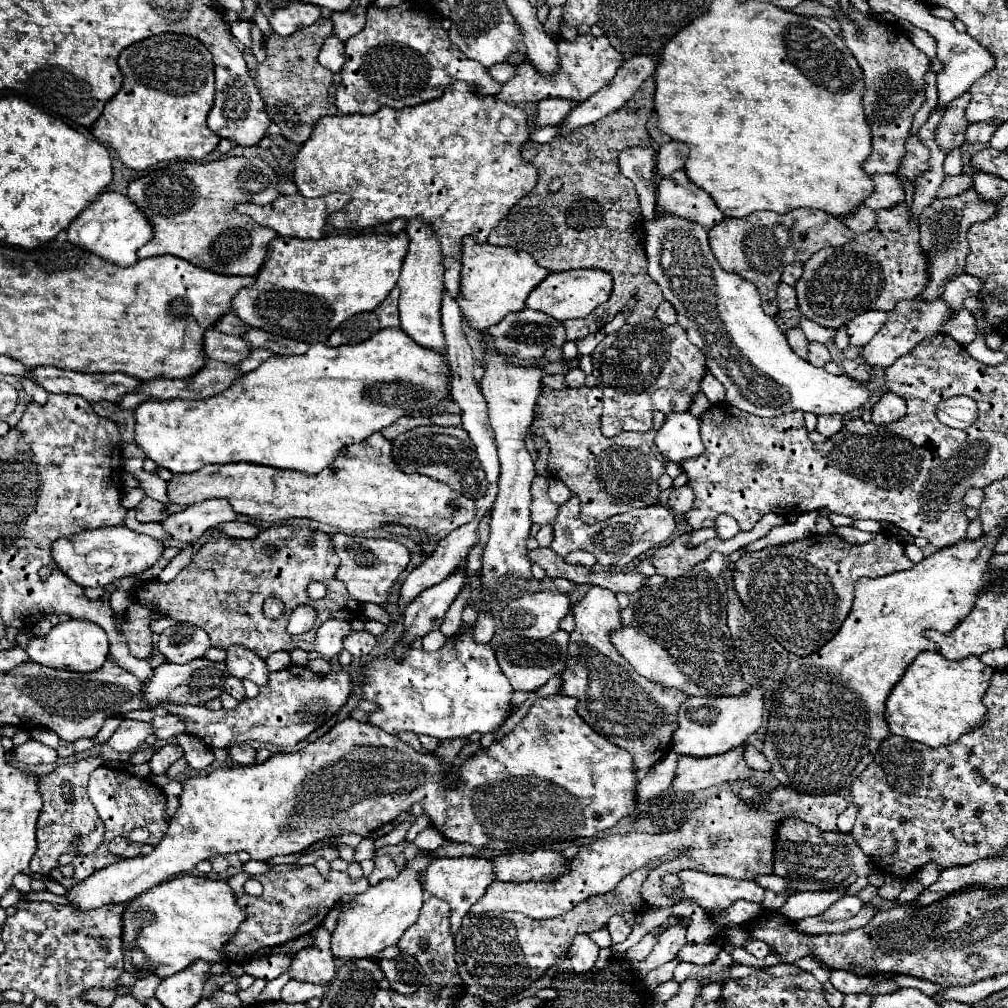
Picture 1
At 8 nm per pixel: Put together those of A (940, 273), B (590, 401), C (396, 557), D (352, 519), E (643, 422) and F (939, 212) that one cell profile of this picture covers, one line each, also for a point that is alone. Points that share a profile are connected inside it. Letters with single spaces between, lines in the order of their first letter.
A F
B
C
D
E

